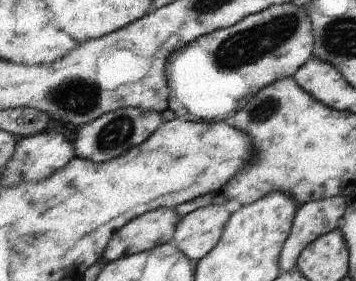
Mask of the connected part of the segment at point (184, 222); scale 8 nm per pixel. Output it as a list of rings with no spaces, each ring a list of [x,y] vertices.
[[[206,206],[180,217],[173,245],[188,259],[197,263],[221,240],[230,214],[224,206]]]

